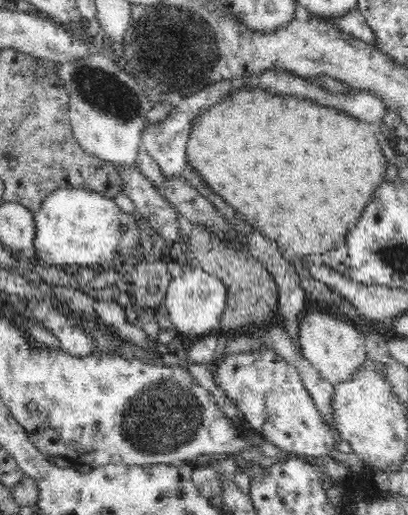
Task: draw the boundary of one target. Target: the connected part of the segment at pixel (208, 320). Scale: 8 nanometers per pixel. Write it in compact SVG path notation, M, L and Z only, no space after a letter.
M185 268L180 276L171 279L164 304L168 317L181 335L201 337L218 332L219 321L225 310L227 285L217 276L199 268Z

